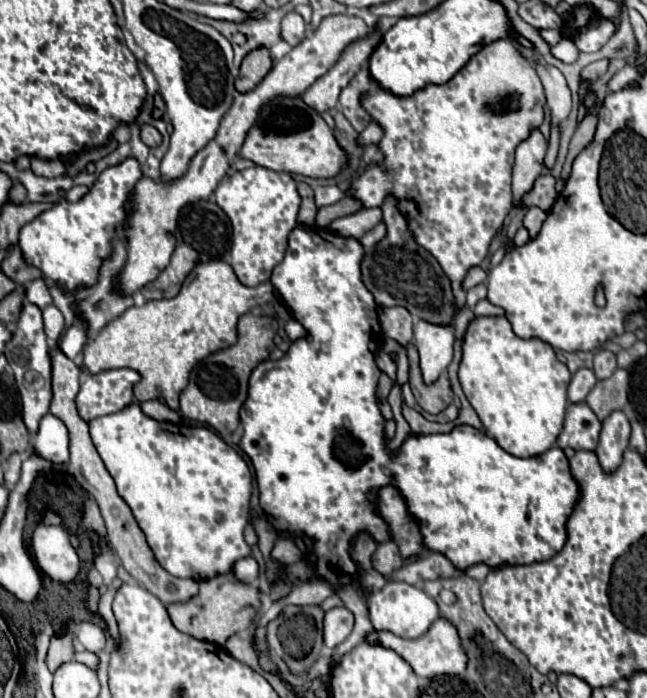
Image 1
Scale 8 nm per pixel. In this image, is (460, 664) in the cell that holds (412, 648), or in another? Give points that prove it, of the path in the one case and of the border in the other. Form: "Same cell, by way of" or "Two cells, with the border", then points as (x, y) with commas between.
Same cell, by way of (436, 661)

